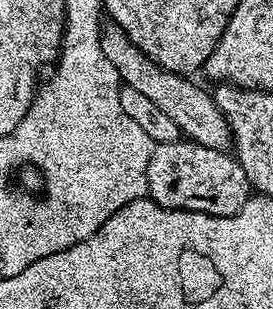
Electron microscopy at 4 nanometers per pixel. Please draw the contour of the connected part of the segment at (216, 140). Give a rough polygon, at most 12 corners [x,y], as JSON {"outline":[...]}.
{"outline":[[117,24],[100,30],[121,81],[219,152],[232,131],[210,92],[167,72]]}

